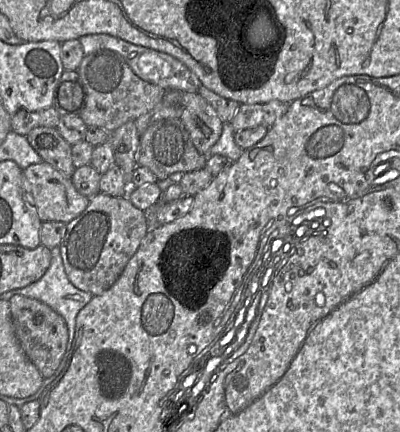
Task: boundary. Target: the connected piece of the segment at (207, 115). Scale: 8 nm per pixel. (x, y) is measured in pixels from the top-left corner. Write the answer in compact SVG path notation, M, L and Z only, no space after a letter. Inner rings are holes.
M183 92L180 107L180 120L192 143L207 157L221 136L222 120L215 109L197 92Z

